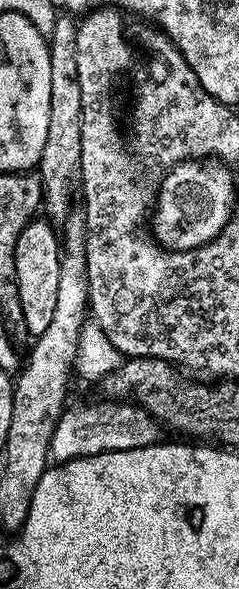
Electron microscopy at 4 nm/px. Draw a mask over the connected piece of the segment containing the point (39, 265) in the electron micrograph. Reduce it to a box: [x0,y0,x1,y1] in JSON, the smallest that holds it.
[16,219,62,338]

